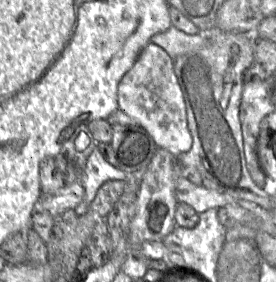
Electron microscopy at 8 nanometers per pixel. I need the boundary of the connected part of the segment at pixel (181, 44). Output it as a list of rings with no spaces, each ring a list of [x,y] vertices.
[[[172,25],[167,31],[152,36],[150,42],[164,49],[175,60],[200,49],[204,46],[205,39],[200,34],[187,34]]]

